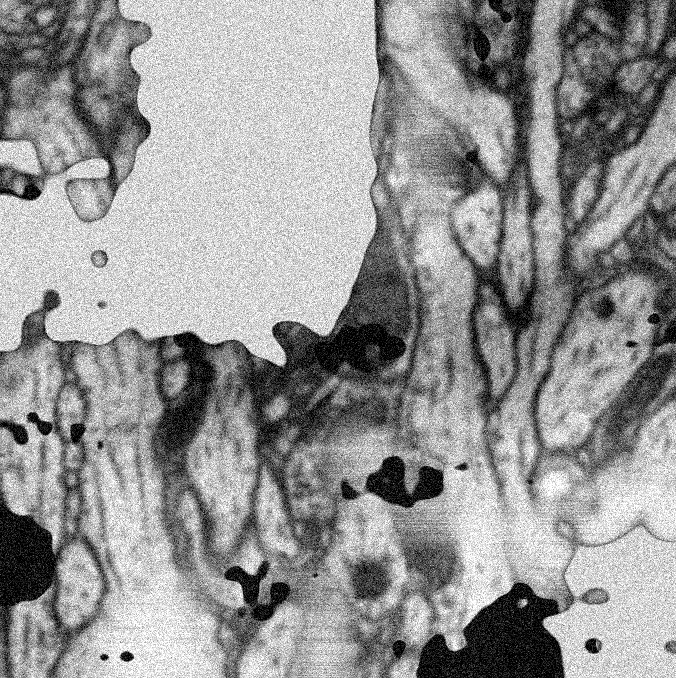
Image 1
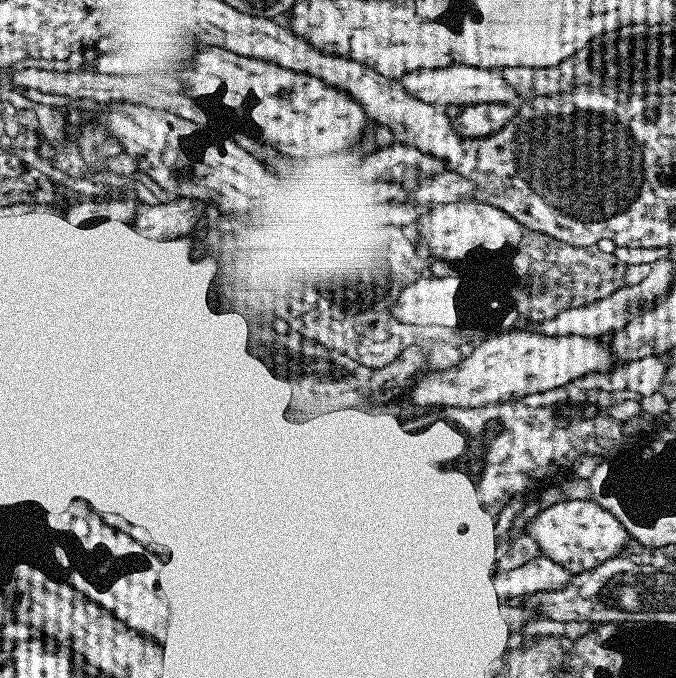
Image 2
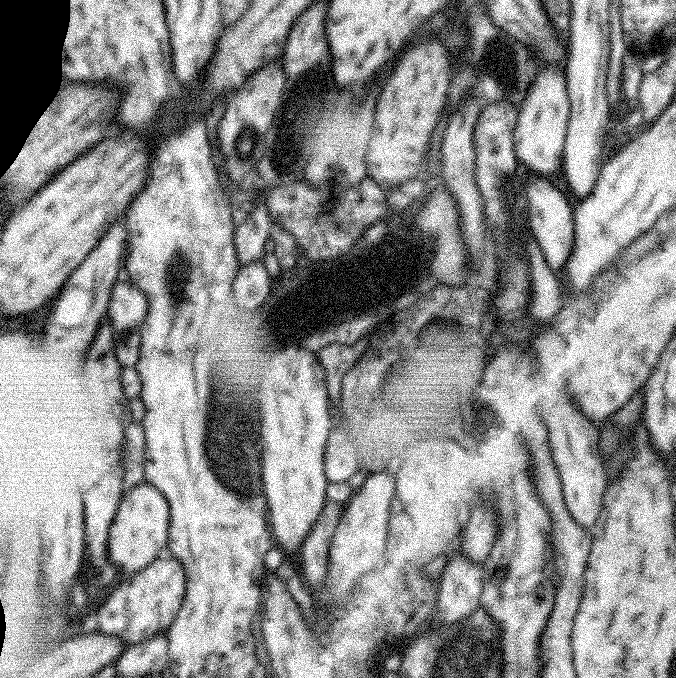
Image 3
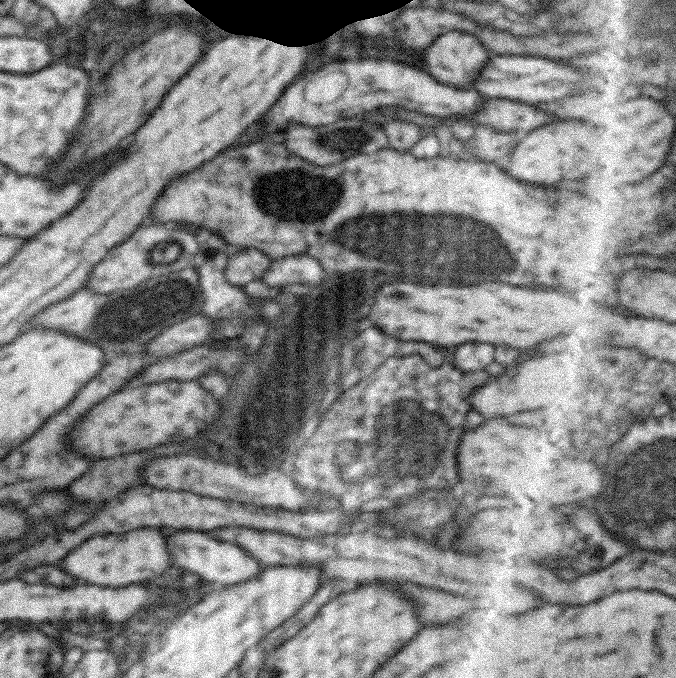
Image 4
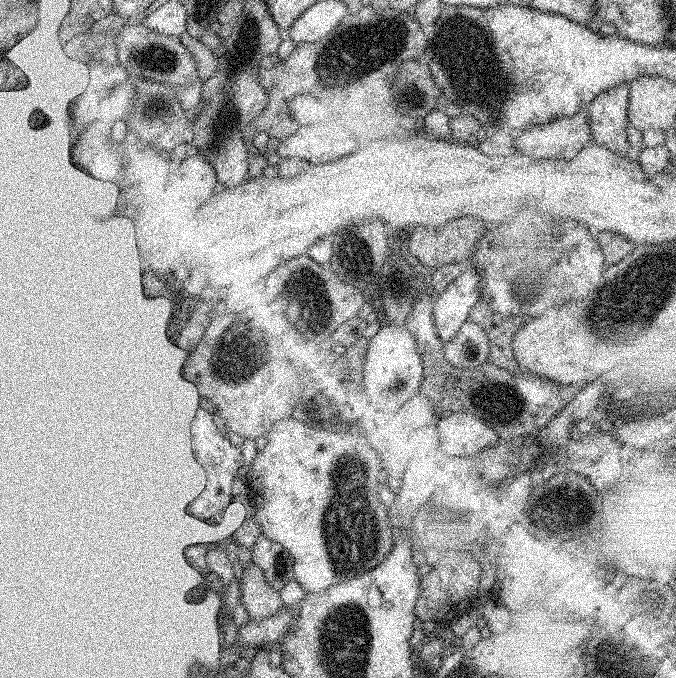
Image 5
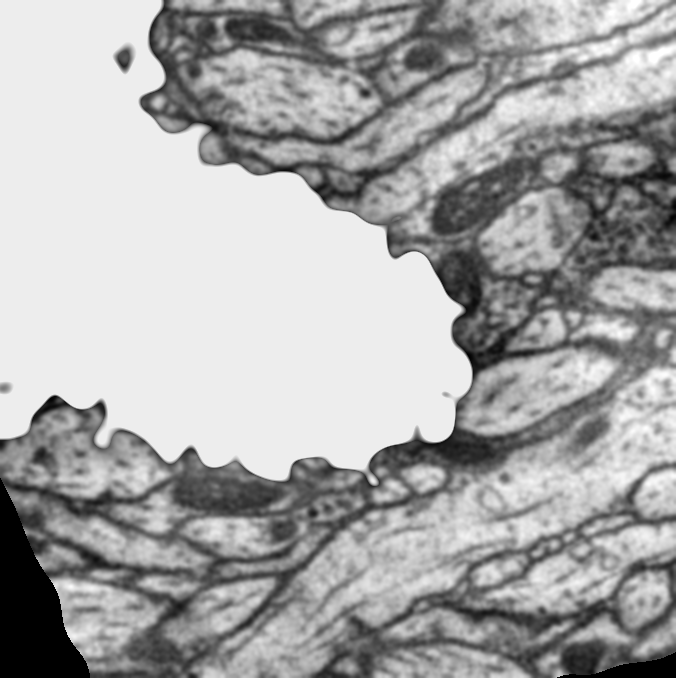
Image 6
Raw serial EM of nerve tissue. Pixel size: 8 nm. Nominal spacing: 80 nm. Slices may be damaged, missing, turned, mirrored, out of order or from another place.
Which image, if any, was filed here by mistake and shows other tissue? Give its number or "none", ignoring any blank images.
5

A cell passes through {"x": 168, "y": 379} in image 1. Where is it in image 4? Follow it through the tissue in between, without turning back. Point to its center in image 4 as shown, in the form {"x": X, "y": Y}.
{"x": 306, "y": 270}

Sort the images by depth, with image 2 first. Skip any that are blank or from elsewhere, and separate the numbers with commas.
2, 4, 3, 6, 1

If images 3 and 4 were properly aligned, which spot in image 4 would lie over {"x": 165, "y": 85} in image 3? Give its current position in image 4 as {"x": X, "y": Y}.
{"x": 100, "y": 178}

